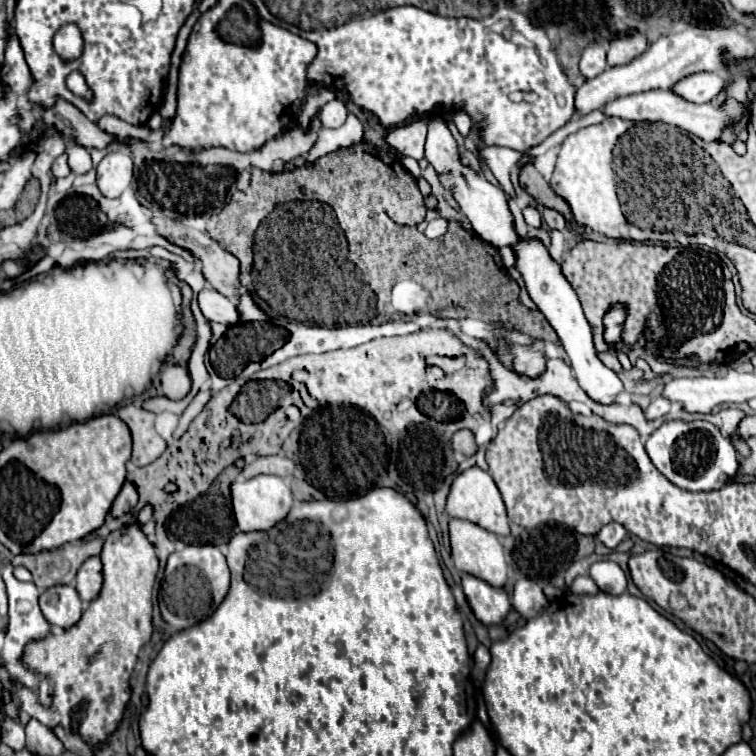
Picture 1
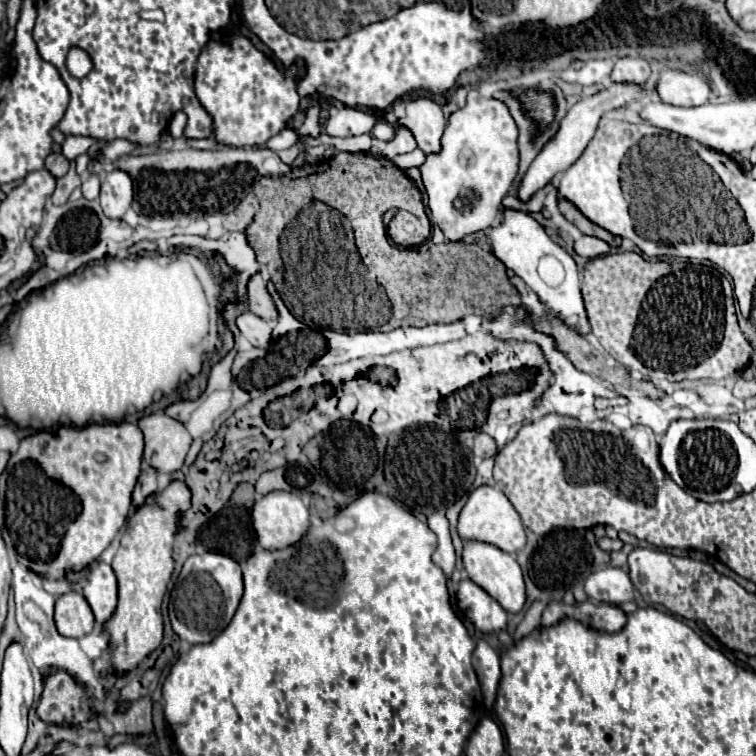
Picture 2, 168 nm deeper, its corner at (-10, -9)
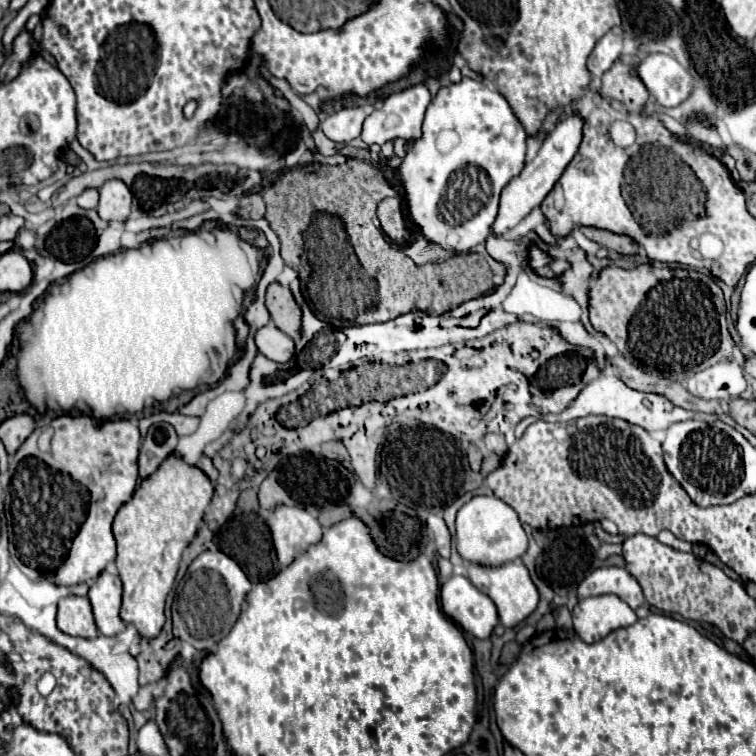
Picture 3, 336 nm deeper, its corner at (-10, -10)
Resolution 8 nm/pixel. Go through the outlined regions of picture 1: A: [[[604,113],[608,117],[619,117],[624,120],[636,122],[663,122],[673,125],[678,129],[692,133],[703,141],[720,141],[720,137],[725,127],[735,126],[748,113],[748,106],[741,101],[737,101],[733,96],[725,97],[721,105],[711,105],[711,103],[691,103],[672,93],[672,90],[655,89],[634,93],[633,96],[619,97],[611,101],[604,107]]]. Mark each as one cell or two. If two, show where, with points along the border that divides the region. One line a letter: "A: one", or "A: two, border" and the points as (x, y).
A: one

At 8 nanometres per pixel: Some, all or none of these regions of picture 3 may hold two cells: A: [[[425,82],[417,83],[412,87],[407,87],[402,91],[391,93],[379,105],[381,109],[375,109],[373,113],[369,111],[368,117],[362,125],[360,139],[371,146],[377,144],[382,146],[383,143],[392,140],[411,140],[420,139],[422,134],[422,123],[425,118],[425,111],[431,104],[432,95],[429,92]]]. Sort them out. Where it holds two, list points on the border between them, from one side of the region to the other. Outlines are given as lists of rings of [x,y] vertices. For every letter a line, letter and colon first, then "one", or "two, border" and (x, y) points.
A: one

